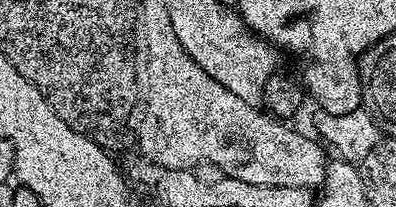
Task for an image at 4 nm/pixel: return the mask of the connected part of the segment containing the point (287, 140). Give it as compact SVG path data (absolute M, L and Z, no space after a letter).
M151 47L149 51L149 69L143 61L143 68L137 70L135 75L141 109L143 105L143 120L137 123L137 147L139 143L139 151L146 162L174 171L194 169L200 163L212 163L223 171L226 178L245 181L249 185L297 185L315 189L322 184L328 164L323 163L324 148L310 134L307 136L294 131L291 125L272 117L255 103L247 103L237 97L237 93L229 93L229 89L213 81L205 69L193 71L185 69L185 65L175 69L171 55L163 55L163 49L155 51Z

